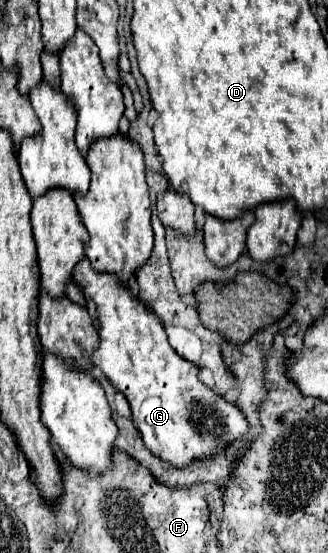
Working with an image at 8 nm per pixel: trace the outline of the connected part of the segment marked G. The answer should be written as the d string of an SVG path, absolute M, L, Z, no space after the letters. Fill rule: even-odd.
M88 258L74 268L72 276L84 288L86 298L96 304L98 312L96 328L100 332L100 346L92 360L130 402L132 420L154 456L174 468L186 468L194 462L214 458L232 442L248 436L250 424L240 408L200 382L200 368L170 348L162 322L154 314L148 314L140 300L132 300L128 288L120 286L116 276L96 274Z

